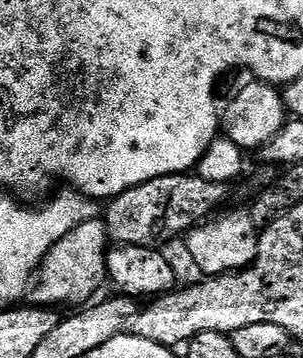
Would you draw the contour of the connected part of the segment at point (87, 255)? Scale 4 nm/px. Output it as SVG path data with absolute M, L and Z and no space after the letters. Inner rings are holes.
M101 222L82 223L75 231L69 231L38 266L28 288L28 299L33 306L61 308L61 303L71 303L78 309L89 304L98 291L102 279L104 283L104 260L108 250L108 236Z

